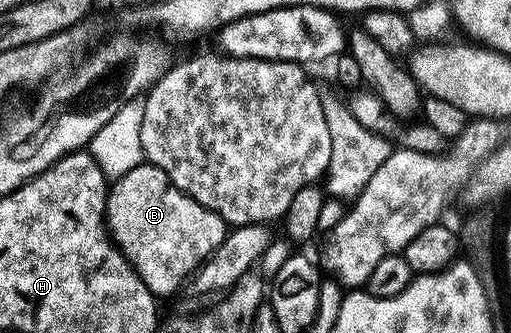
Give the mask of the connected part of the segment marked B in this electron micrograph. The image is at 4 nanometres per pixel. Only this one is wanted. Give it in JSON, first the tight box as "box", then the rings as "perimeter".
{"box":[104,162,230,298],"perimeter":[[[142,162],[115,177],[108,190],[104,218],[113,244],[157,298],[172,296],[204,261],[222,246],[230,226],[170,182],[166,170]]]}

